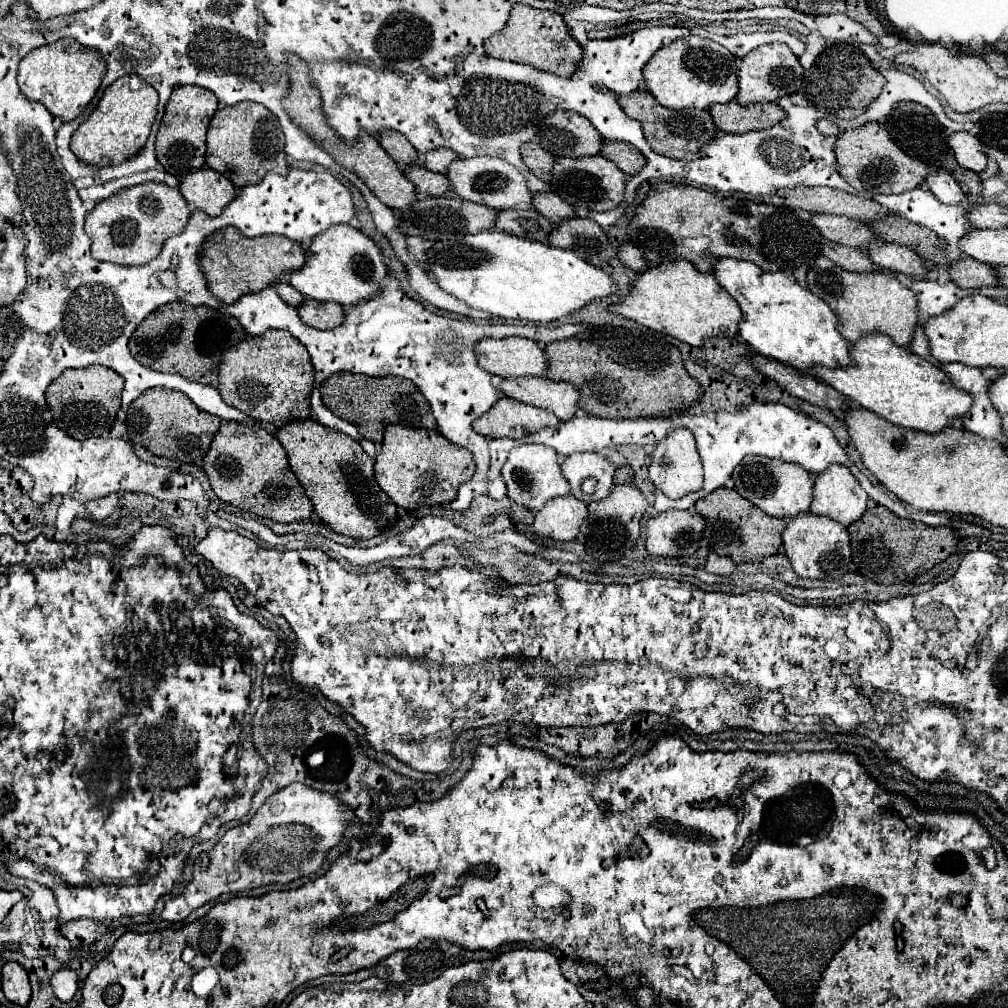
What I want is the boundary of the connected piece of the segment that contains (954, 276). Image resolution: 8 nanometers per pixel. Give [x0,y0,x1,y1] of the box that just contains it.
[949,256,997,288]

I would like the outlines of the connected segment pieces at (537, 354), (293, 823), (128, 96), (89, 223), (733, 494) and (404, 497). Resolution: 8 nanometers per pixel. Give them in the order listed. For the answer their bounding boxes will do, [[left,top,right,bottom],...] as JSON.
[[475,336,547,378],[161,782,357,922],[71,76,157,166],[85,182,189,266],[695,488,785,562],[375,424,473,510]]

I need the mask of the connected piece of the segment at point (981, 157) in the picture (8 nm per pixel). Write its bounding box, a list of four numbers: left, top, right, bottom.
[949,132,987,172]

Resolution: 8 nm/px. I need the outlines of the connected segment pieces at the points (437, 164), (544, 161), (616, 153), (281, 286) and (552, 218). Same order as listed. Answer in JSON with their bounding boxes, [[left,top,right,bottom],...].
[[425,148,457,172],[521,142,553,182],[601,140,645,174],[273,282,305,306],[533,192,575,222]]

